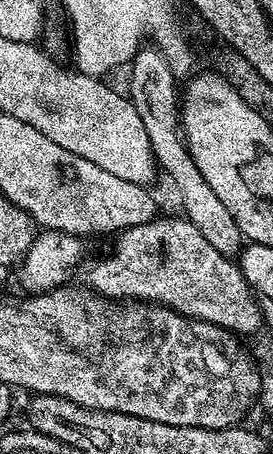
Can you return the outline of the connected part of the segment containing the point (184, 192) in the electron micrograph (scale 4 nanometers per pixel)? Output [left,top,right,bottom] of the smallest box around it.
[128,45,244,256]

